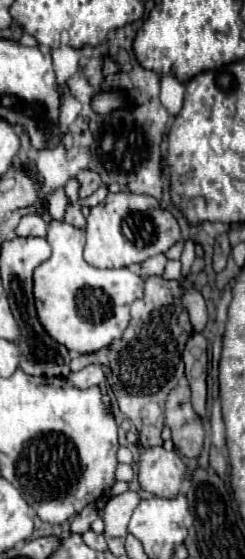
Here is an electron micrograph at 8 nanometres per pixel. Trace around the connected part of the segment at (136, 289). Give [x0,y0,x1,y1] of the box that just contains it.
[33,220,143,354]

